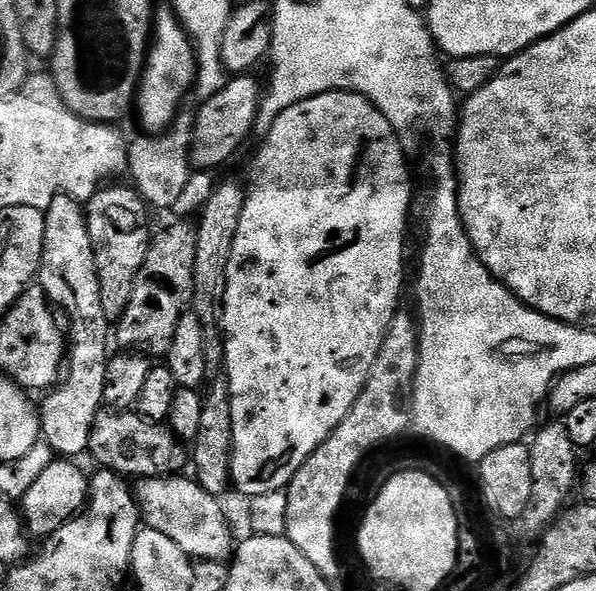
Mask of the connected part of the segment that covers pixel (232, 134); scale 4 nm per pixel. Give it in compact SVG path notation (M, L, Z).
M234 76L227 81L216 96L205 99L196 110L194 119L194 144L190 148L190 160L202 170L214 170L222 166L242 146L246 137L251 137L254 121L258 115L258 103L264 97L263 87L258 87L254 76Z

